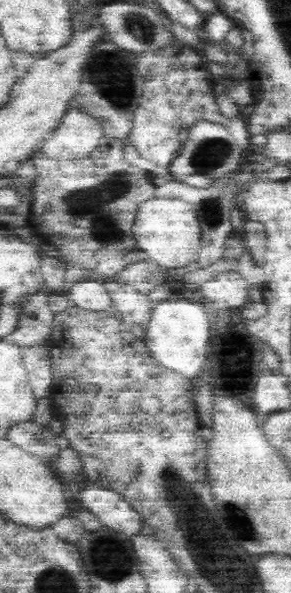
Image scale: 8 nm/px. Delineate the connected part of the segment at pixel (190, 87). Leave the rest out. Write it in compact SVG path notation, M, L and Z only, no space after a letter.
M170 32L170 42L152 52L134 52L134 64L142 77L143 92L134 110L133 124L129 134L123 138L123 143L132 145L140 156L154 165L169 169L172 162L180 156L178 140L180 132L188 132L196 122L206 120L224 125L228 133L241 146L250 147L249 124L242 116L226 115L221 108L216 94L215 76L208 70L206 51L200 51L186 42L178 39Z

